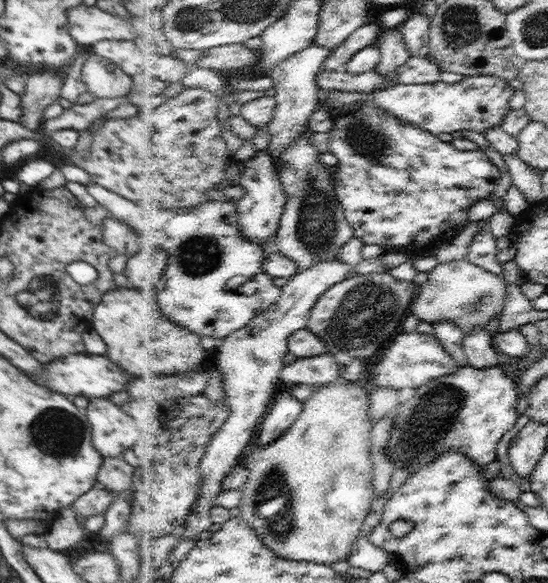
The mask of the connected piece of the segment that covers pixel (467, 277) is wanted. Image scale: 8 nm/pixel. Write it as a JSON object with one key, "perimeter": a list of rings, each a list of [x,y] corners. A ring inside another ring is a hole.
{"perimeter":[[[464,258],[448,263],[439,262],[429,275],[428,281],[420,286],[412,313],[422,318],[422,321],[432,323],[454,320],[468,333],[472,330],[486,329],[492,317],[496,315],[502,317],[508,298],[510,298],[509,282],[503,276],[495,275]]]}

